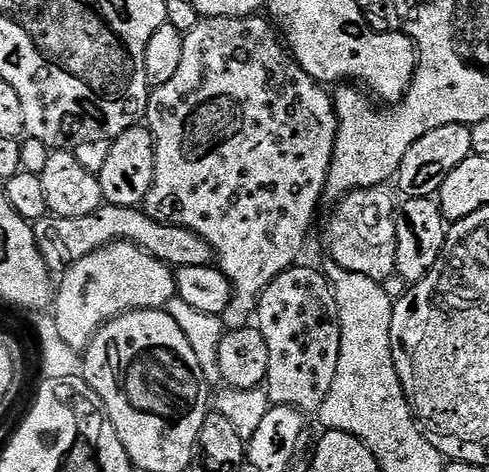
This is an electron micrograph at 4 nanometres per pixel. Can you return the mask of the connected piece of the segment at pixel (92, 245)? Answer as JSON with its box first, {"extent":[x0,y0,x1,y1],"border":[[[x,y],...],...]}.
{"extent":[34,204,213,272],"border":[[[104,204],[89,216],[76,218],[48,216],[34,223],[34,228],[37,248],[45,264],[53,272],[62,271],[65,264],[81,260],[111,242],[131,242],[141,247],[149,256],[161,260],[172,268],[197,268],[210,266],[213,262],[211,246],[204,238],[197,236],[197,232],[173,224],[161,224],[161,220],[150,218],[146,209],[133,206],[121,208]]]}

